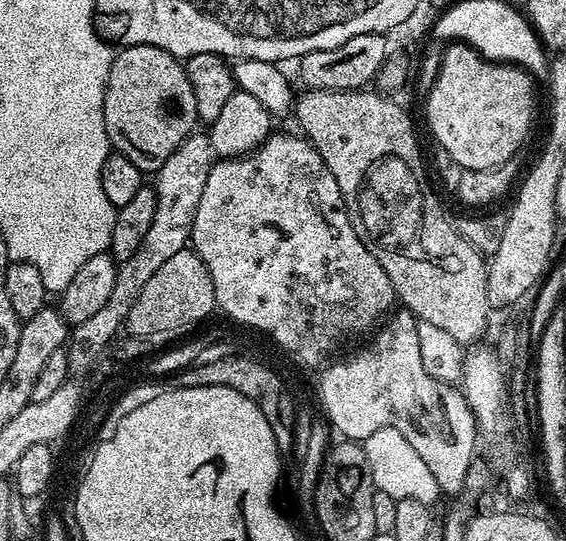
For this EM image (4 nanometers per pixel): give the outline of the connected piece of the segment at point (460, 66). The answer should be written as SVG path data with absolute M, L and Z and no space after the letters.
M451 44L442 51L442 58L440 60L440 72L433 84L430 93L426 95L427 101L427 122L431 125L431 130L435 133L435 138L440 147L450 156L456 167L464 170L485 170L497 169L499 165L505 164L511 157L518 155L523 146L523 141L527 138L527 133L531 130L531 117L535 114L535 87L536 83L533 81L531 75L526 70L517 65L504 64L502 62L494 62L488 58L484 58L478 51L472 49L464 44Z

